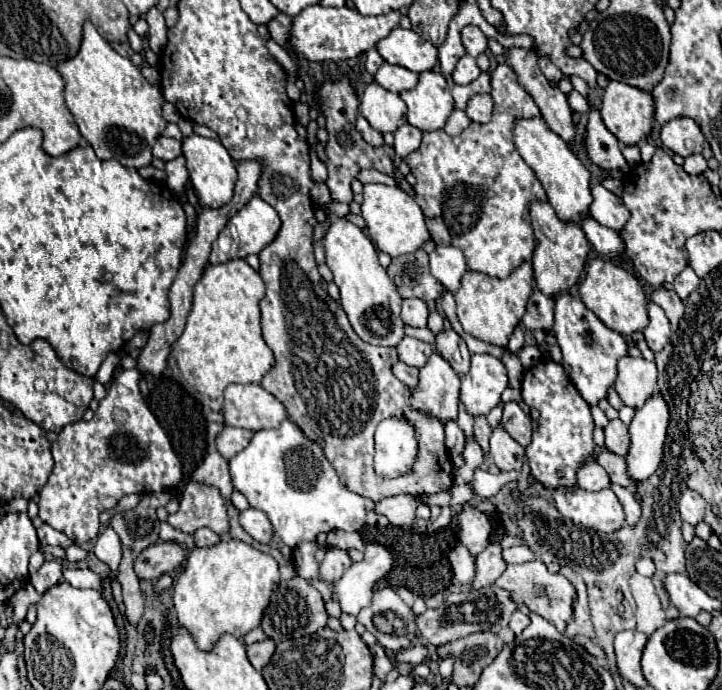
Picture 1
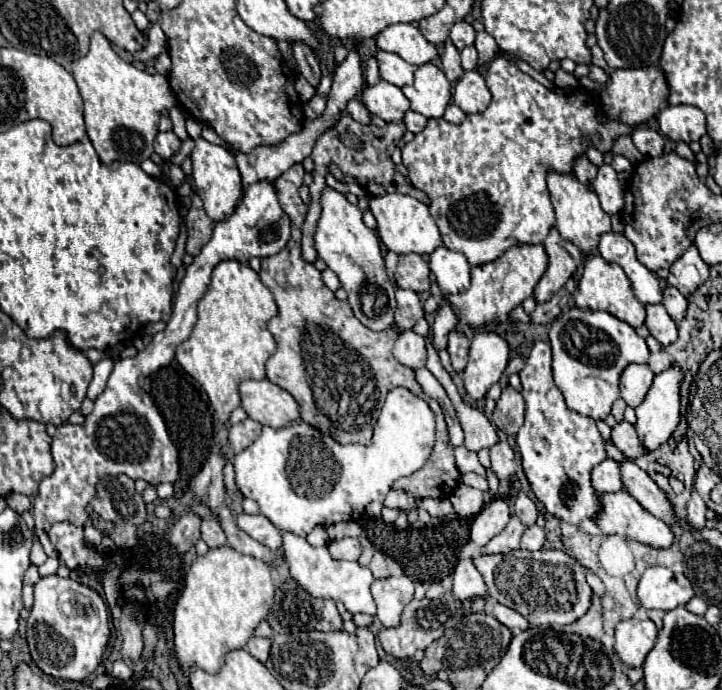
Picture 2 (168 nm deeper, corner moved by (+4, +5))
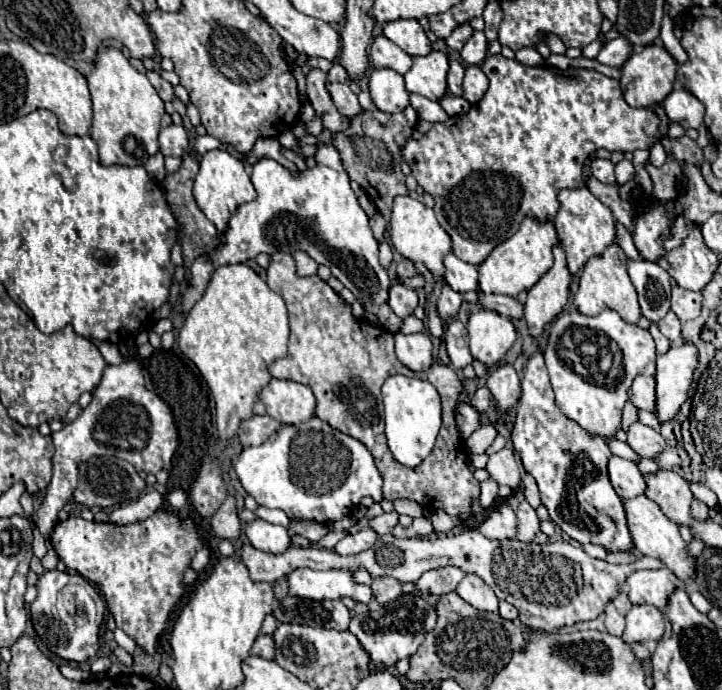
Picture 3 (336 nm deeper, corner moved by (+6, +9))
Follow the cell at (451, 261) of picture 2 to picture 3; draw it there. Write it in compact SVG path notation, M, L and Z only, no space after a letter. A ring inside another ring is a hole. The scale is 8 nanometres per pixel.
M449 252L445 256L445 282L465 294L465 292L477 292L479 288L479 272L477 272L477 266L473 264L467 264L463 260L459 260L453 252Z

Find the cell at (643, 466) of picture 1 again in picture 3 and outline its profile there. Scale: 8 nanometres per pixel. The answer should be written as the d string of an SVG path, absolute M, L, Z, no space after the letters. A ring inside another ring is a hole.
M683 342L657 358L657 418L669 422L687 400L697 368L697 346Z

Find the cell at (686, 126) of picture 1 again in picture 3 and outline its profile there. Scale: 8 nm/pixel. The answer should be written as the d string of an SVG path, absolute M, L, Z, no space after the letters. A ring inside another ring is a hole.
M675 88L665 98L663 106L665 106L669 120L681 124L685 130L699 128L703 124L705 106L693 94L689 94L689 90L685 90L685 88Z

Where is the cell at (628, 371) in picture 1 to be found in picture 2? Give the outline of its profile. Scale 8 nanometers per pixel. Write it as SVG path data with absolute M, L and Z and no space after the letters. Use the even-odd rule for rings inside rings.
M631 364L623 370L621 378L619 378L619 388L621 388L621 398L631 406L637 408L649 386L653 382L653 372L649 370L647 364Z

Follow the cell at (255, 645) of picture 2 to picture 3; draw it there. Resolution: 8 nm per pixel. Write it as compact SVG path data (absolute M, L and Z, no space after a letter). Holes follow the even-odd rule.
M259 634L251 652L255 656L261 656L265 660L273 660L275 658L275 642L273 642L273 636L265 636L265 634Z

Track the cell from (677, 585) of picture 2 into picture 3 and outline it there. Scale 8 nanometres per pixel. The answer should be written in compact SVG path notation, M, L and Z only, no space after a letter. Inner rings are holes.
M661 568L633 572L631 576L627 576L627 586L627 596L633 604L653 604L657 608L665 608L669 594L675 588L681 588L683 582L667 568Z

